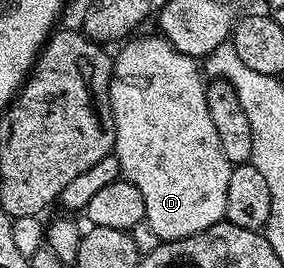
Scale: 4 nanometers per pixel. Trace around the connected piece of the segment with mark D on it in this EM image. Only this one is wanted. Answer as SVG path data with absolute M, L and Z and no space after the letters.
M152 33L144 39L132 38L130 41L124 42L118 48L119 56L116 54L113 59L113 70L111 73L111 116L115 122L115 145L113 154L115 160L119 163L119 174L127 182L132 183L141 193L141 201L145 201L145 223L151 226L151 231L156 235L156 240L166 241L169 239L184 239L185 237L193 237L197 233L201 233L205 229L209 229L213 225L224 222L227 214L225 213L225 201L229 198L229 177L231 176L232 163L229 157L225 157L225 149L221 149L221 141L217 138L217 129L213 126L213 117L209 117L209 105L207 99L195 99L197 105L189 105L189 99L181 99L181 103L177 103L175 99L161 99L157 101L157 85L159 85L159 75L196 75L193 69L201 69L200 64L192 59L190 55L181 53L177 50L169 40L160 37L158 34Z

